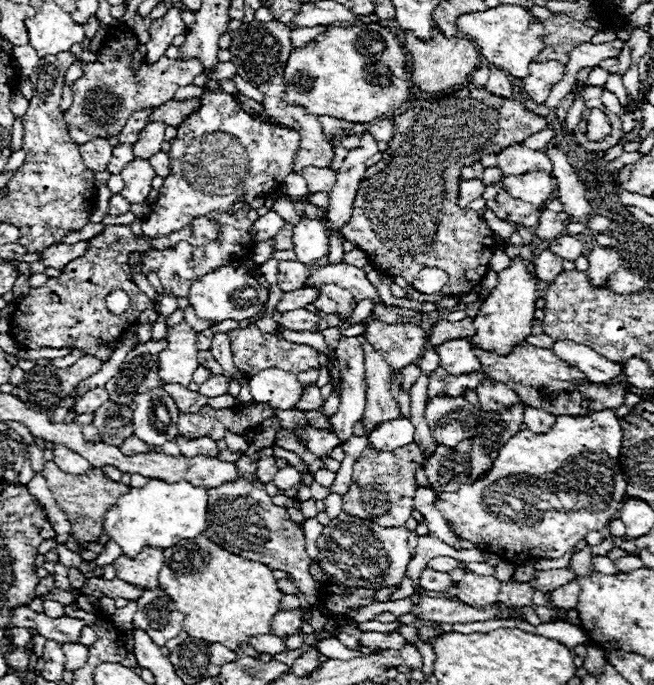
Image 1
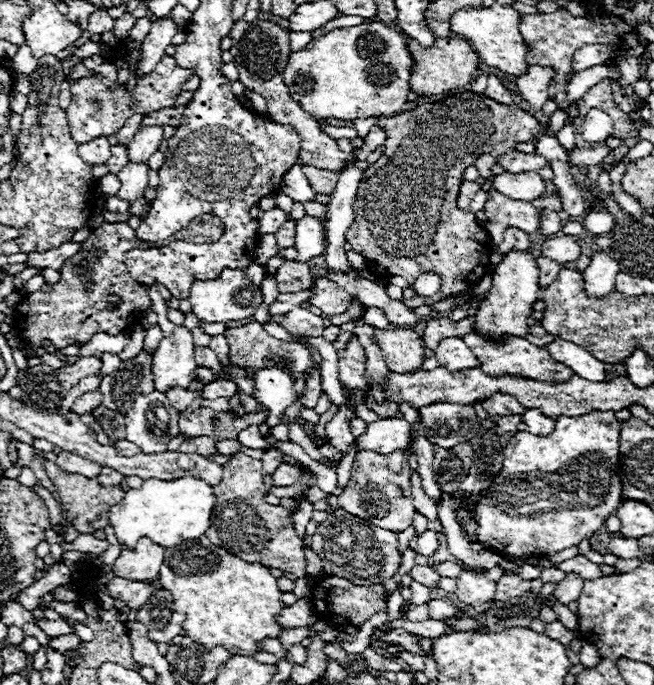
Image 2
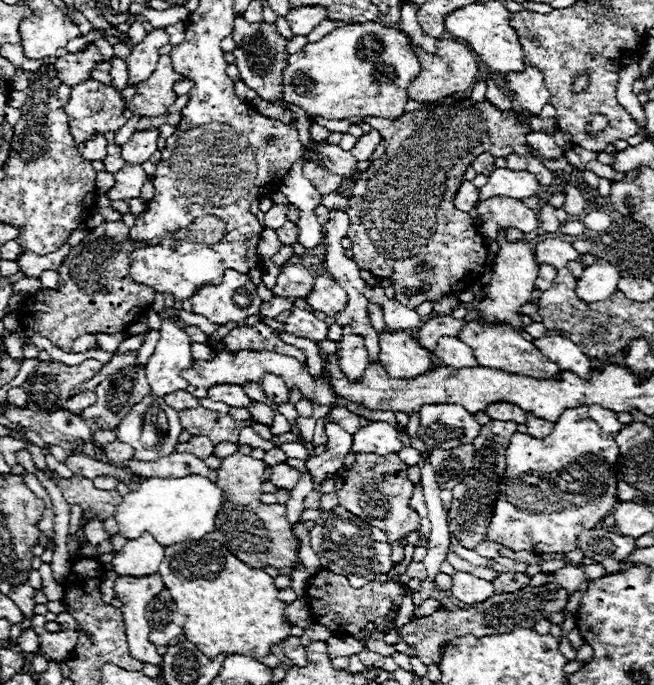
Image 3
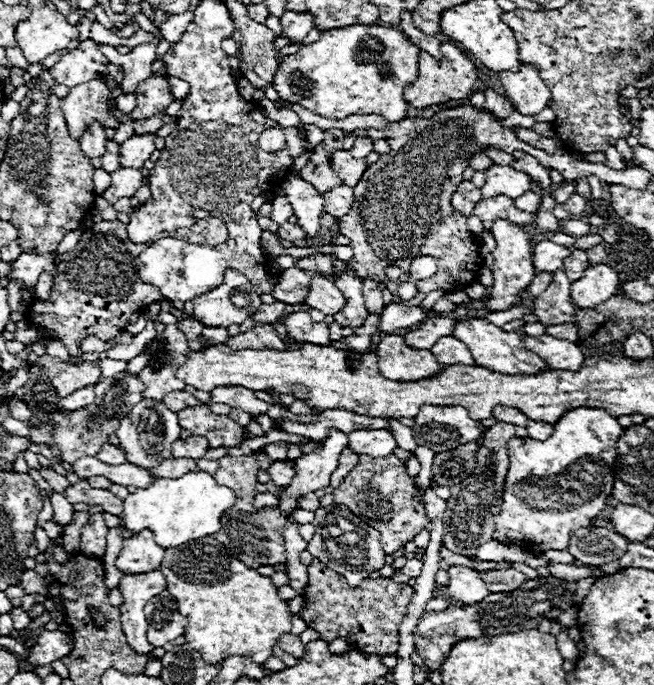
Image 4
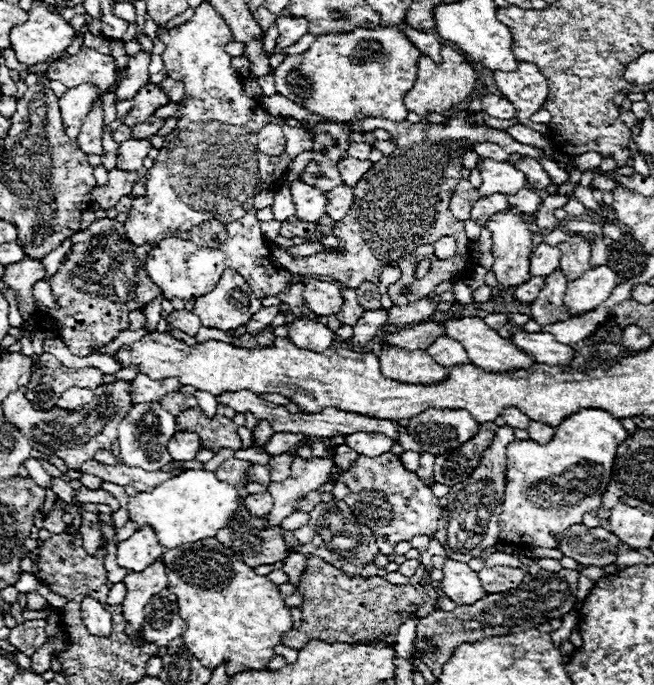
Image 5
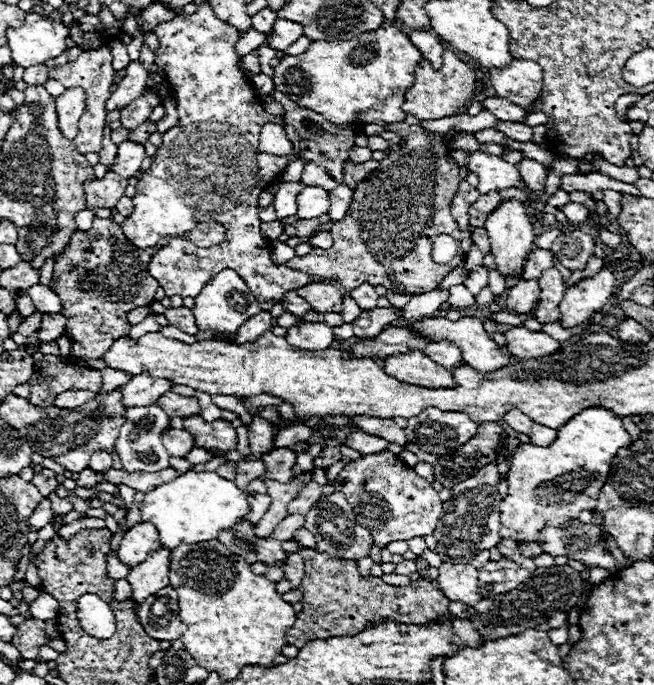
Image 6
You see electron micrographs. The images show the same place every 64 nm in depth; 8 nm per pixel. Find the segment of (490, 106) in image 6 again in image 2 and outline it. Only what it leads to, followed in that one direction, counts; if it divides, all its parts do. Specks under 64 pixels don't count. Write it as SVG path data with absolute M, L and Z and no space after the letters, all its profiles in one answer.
M490 74L488 76L488 86L486 86L486 92L484 92L488 98L494 98L496 102L500 102L500 104L512 104L514 100L512 100L512 92L504 86L504 82L498 78L498 76L494 76L494 74Z

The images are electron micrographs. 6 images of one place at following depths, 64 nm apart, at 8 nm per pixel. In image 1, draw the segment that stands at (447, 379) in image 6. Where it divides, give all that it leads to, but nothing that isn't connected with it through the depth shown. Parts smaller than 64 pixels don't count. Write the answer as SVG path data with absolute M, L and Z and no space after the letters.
M378 318L364 320L366 340L384 356L390 368L400 370L408 364L416 364L426 348L426 334L418 324L396 322L384 324Z

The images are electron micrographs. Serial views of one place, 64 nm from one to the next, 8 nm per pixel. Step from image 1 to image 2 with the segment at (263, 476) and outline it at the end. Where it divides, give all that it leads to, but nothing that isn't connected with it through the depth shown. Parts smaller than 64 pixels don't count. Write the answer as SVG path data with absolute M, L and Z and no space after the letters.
M266 450L264 456L262 456L262 474L264 474L264 476L272 476L274 470L278 468L278 464L282 462L282 458L284 458L284 454Z

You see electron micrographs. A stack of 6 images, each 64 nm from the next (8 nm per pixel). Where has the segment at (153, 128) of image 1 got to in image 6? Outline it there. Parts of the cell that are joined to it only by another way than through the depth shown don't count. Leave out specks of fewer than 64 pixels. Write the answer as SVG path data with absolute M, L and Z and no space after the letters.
M122 142L118 146L118 156L116 156L116 164L110 168L112 172L120 172L120 176L136 176L136 172L142 166L142 160L146 158L146 148L144 144L136 144L136 142Z

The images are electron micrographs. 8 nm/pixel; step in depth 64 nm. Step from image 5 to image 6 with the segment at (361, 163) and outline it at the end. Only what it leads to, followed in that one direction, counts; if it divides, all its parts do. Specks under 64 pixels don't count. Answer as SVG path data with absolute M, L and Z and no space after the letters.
M346 160L344 162L344 168L342 168L344 170L344 184L354 190L356 184L360 180L364 180L364 176L368 176L368 172L372 172L372 168L378 168L378 162L376 160L368 160L364 164L354 164L354 162Z

